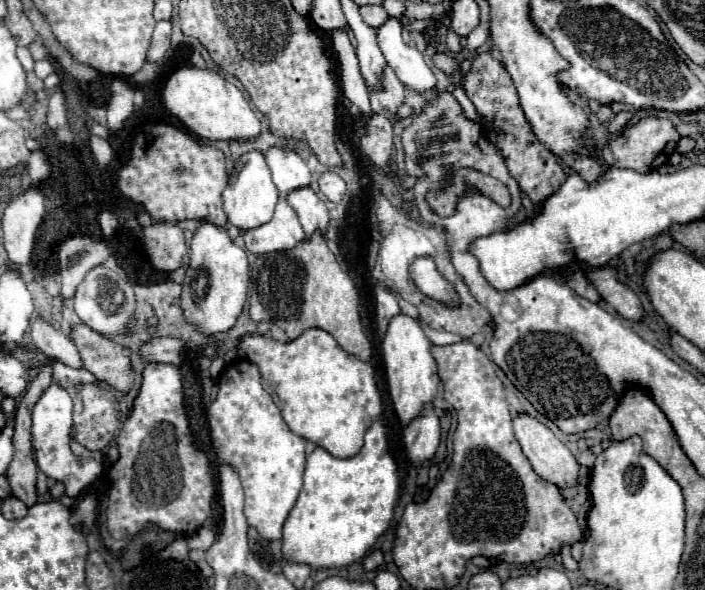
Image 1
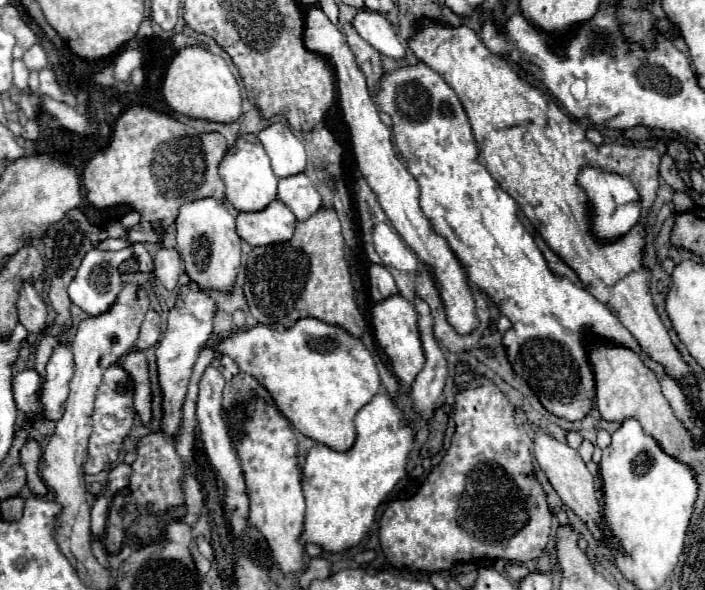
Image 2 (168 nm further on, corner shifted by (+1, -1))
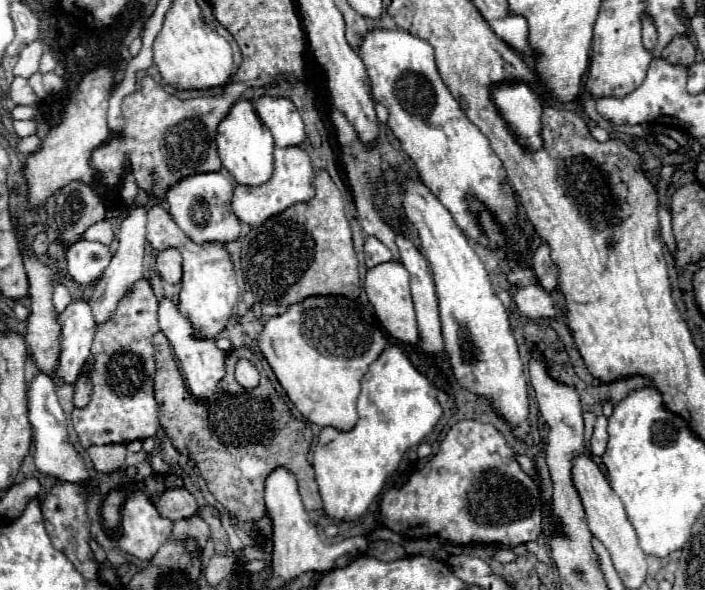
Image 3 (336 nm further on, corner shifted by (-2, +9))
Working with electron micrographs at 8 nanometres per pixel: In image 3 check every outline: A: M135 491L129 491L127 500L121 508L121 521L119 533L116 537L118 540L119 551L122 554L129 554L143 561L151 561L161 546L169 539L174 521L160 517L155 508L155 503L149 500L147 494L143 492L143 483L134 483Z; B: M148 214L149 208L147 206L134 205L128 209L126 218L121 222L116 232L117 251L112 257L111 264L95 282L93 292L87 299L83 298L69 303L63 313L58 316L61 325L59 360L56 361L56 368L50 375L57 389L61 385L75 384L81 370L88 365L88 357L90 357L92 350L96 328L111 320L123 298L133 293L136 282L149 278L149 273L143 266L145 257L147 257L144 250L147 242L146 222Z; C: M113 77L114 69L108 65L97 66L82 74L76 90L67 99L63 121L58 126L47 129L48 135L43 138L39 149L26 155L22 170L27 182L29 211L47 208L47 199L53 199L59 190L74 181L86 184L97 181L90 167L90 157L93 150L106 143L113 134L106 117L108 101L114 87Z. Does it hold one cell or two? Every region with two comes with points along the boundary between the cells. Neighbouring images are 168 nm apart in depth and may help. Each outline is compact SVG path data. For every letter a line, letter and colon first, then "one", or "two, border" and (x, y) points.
A: one
B: two, border (87, 299), (92, 313), (97, 326)
C: one

